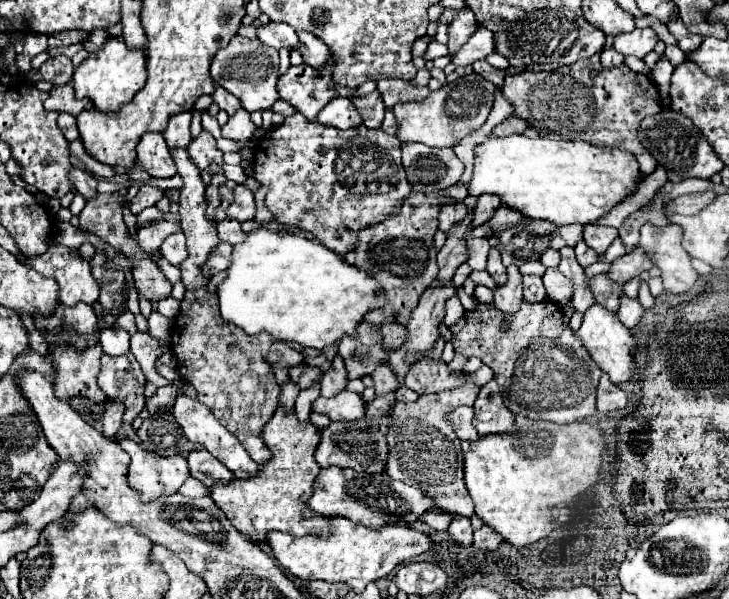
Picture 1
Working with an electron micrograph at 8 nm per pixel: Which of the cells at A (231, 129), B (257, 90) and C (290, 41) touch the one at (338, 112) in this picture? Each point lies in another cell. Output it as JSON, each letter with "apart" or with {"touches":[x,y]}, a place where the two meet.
{"A":"apart","B":"apart","C":"apart"}

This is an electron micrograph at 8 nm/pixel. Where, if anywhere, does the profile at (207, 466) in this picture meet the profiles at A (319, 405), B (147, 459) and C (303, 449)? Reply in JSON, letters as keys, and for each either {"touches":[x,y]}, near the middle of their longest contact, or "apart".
{"A":"apart","B":{"touches":[187,466]},"C":{"touches":[222,481]}}

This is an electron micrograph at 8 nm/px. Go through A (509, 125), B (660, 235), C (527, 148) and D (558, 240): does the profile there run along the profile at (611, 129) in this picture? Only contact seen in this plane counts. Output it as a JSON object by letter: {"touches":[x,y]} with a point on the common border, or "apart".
{"A":{"touches":[522,118]},"B":"apart","C":{"touches":[598,145]},"D":"apart"}

